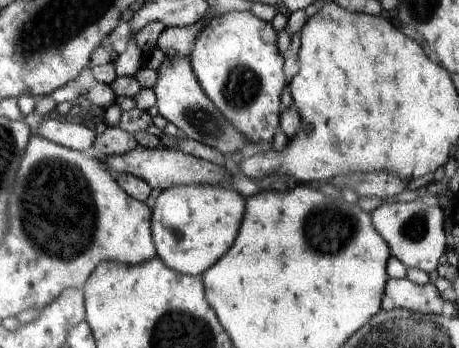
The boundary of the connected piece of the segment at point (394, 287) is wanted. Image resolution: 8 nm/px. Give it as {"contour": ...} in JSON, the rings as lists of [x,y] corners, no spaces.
{"contour":[[[405,276],[402,279],[388,279],[385,283],[381,309],[403,308],[421,314],[441,315],[443,301],[430,281],[418,285]]]}

